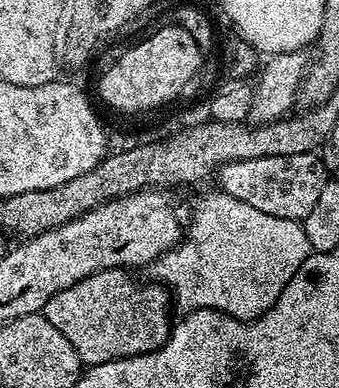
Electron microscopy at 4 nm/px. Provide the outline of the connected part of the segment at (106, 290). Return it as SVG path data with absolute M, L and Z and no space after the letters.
M124 269L100 270L47 300L44 315L81 357L86 367L114 362L120 358L155 352L169 338L171 295L156 281L132 282Z

